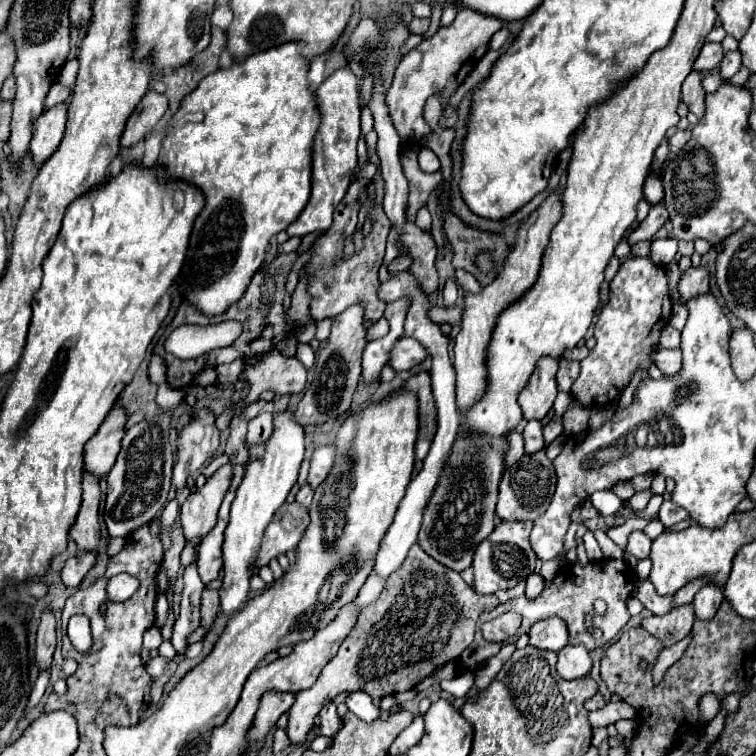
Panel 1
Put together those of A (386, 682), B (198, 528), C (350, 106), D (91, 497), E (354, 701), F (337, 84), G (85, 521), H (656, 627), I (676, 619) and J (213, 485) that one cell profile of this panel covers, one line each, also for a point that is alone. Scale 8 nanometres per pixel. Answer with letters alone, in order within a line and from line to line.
A
B J
C F
D G
E
H I

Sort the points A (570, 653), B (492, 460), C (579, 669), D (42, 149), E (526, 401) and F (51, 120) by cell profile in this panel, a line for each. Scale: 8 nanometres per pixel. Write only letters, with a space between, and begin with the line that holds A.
A C
B
D F
E

